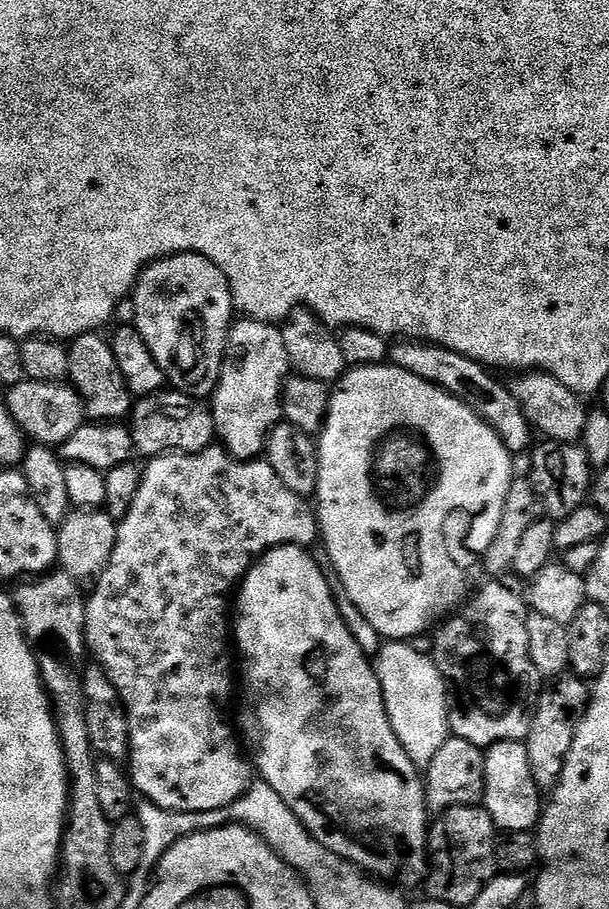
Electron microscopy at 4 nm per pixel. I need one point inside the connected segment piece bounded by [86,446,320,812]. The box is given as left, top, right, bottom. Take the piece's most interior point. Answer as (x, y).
(158, 621)

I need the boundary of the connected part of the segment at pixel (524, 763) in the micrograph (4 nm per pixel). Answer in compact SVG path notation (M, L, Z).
M507 740L493 744L485 751L484 761L486 782L482 807L490 814L501 833L532 832L539 825L542 815L542 793L532 777L527 743Z

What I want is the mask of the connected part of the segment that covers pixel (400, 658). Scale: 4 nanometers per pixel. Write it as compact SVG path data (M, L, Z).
M384 642L381 645L380 653L374 656L374 667L382 686L390 726L394 726L394 734L398 734L398 742L402 742L408 757L418 766L426 766L434 754L442 750L442 742L450 735L448 681L431 656L418 654L408 642Z

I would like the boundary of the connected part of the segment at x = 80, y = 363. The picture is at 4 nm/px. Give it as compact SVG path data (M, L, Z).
M87 332L85 336L77 336L67 345L69 358L67 379L84 399L84 410L89 421L120 422L134 407L134 393L128 389L126 378L122 378L122 370L118 368L111 343L102 337L103 335Z

